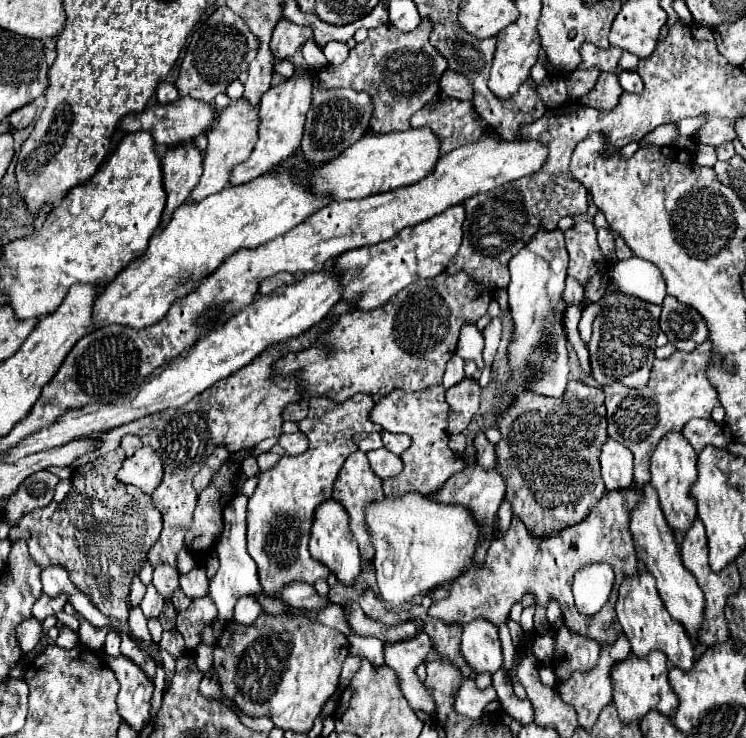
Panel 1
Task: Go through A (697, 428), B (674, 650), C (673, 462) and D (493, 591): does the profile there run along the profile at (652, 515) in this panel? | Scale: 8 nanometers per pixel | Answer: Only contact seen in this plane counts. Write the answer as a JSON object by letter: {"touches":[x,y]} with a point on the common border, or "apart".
{"A":"apart","B":{"touches":[666,608]},"C":{"touches":[660,508]},"D":{"touches":[629,525]}}

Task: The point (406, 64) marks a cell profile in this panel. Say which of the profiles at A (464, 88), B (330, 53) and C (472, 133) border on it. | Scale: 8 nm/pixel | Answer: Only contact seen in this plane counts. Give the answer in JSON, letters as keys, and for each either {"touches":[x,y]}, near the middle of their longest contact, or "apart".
{"A":{"touches":[438,79]},"B":{"touches":[342,62]},"C":{"touches":[420,109]}}

